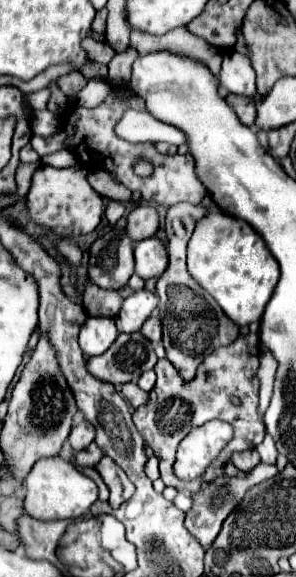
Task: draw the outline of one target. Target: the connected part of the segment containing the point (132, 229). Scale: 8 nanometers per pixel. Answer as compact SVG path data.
M137 205L129 215L127 215L127 233L133 243L153 237L159 227L159 215L153 207L147 205Z

